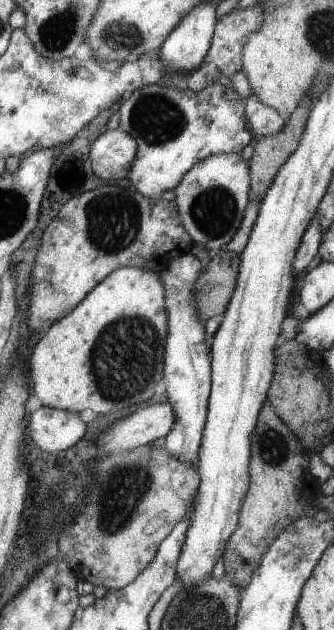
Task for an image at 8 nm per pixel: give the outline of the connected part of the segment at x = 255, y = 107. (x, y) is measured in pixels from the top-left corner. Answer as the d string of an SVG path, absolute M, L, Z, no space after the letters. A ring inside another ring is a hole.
M254 94L245 99L245 113L256 138L274 136L285 128L284 116L273 107L266 106Z

